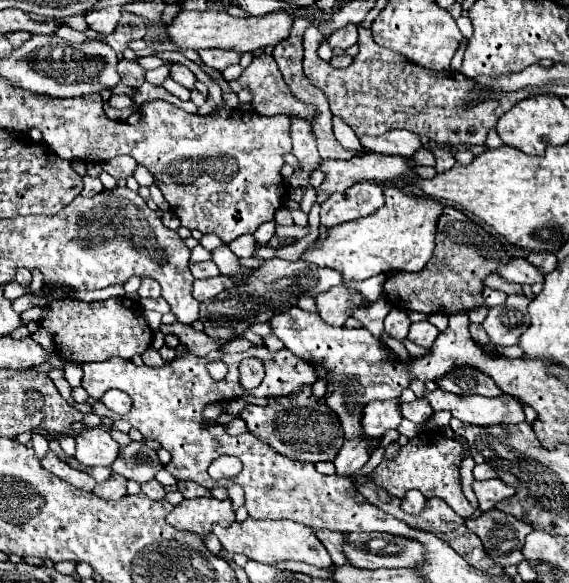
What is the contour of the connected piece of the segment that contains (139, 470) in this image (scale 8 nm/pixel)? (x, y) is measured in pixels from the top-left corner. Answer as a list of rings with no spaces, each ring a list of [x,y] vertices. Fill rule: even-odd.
[[[130,442],[128,446],[122,446],[116,462],[112,464],[112,470],[116,474],[134,480],[138,484],[154,478],[160,468],[164,466],[158,460],[156,450],[148,448],[144,442]]]

